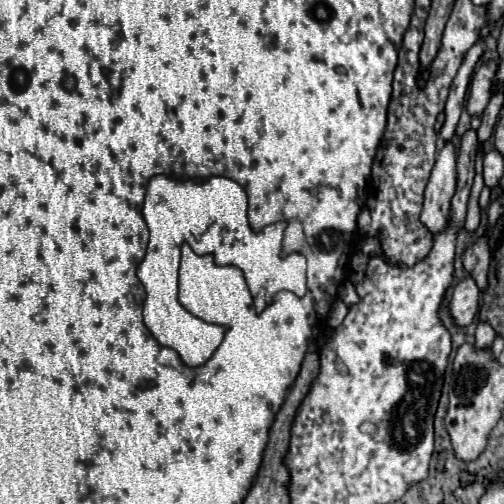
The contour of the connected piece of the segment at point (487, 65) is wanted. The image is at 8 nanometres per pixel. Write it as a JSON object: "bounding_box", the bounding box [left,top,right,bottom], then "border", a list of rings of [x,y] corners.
{"bounding_box":[466,60,496,116],"border":[[[486,60],[478,66],[478,70],[474,72],[472,76],[472,82],[470,82],[470,96],[468,96],[468,104],[466,104],[466,110],[470,116],[474,114],[482,114],[482,110],[486,108],[492,92],[492,78],[494,78],[494,72],[496,72],[496,62],[494,60]]]}

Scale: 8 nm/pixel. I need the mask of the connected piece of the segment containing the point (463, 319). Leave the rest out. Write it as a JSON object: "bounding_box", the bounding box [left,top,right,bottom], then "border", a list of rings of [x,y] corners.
{"bounding_box":[450,278,480,326],"border":[[[464,278],[456,288],[450,298],[450,316],[456,326],[468,326],[472,324],[476,312],[478,312],[478,296],[480,290],[472,278]]]}

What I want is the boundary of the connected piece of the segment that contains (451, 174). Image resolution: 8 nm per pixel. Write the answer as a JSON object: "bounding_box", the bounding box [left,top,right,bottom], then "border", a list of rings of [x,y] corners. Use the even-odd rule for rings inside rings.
{"bounding_box":[420,142,456,238],"border":[[[448,142],[434,164],[434,170],[430,174],[426,194],[424,194],[424,206],[420,214],[420,222],[430,230],[430,234],[436,238],[440,232],[448,226],[448,214],[450,214],[450,202],[456,190],[456,154],[452,142]]]}

